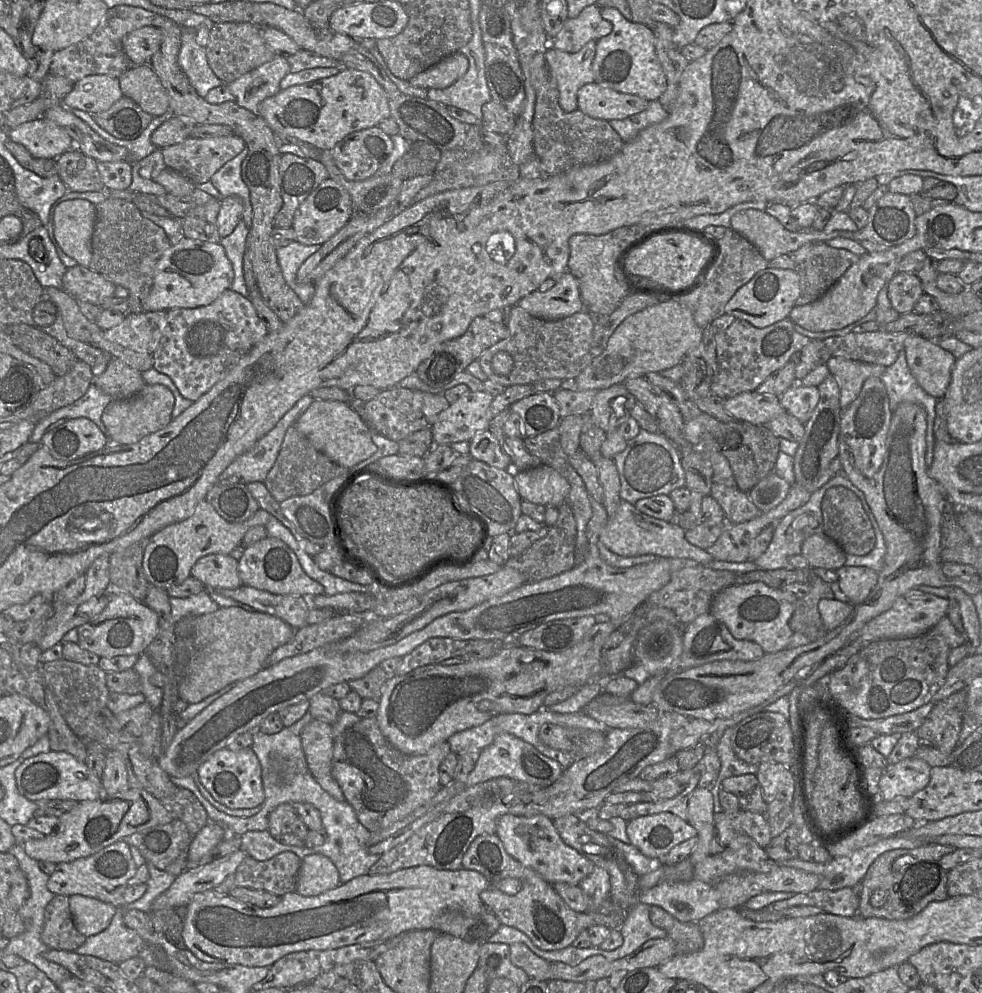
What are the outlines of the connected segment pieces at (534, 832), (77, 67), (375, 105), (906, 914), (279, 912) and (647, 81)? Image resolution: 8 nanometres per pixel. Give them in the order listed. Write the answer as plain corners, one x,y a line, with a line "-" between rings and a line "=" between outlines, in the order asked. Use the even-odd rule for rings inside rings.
504,814
497,820
496,834
510,856
537,872
550,884
564,882
579,885
596,866
591,860
568,846
560,837
553,820
542,814
529,817
=
119,5
109,8
94,32
85,39
64,49
54,52
50,64
50,73
64,76
74,83
85,76
105,74
119,78
132,65
124,52
124,38
132,31
144,26
162,29
171,26
174,21
161,14
141,7
=
345,68
337,75
290,86
264,99
259,115
274,133
284,133
322,150
332,150
349,134
391,117
386,92
368,72
=
931,843
914,849
889,850
879,855
861,882
858,916
905,920
921,912
930,902
948,898
947,871
941,867
940,859
955,849
951,845
-
905,856
910,856
910,862
894,871
893,862
=
421,865
389,874
361,875
317,896
302,896
296,891
289,892
281,897
276,906
270,908
260,908
238,901
229,895
219,895
214,890
207,890
195,894
187,905
182,937
186,948
202,961
270,967
290,953
332,950
369,941
391,939
407,931
433,929
435,920
446,910
459,910
467,917
479,916
488,910
480,899
480,893
490,886
490,881
475,870
440,870
=
601,8
601,16
612,23
612,31
596,43
596,55
592,63
595,82
648,101
658,100
666,89
667,79
656,54
651,27
627,20
616,8

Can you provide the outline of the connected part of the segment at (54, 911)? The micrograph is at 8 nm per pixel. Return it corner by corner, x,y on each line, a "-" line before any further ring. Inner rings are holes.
55,895
45,909
42,941
49,949
76,952
86,938
73,923
69,897

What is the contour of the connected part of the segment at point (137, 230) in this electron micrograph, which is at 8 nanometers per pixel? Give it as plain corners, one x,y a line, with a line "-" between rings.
108,197
96,206
89,268
129,291
128,312
141,313
153,284
155,266
171,246
165,231
142,216
131,201

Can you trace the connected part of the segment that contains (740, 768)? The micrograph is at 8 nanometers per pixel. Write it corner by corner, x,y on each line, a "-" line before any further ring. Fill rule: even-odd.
732,728
724,730
720,734
720,739
716,747
721,767
716,780
710,791
713,796
713,811
719,813
724,811
719,801
719,790
722,788
722,781
730,776
755,774
758,771
758,765
748,764
739,759
731,746

